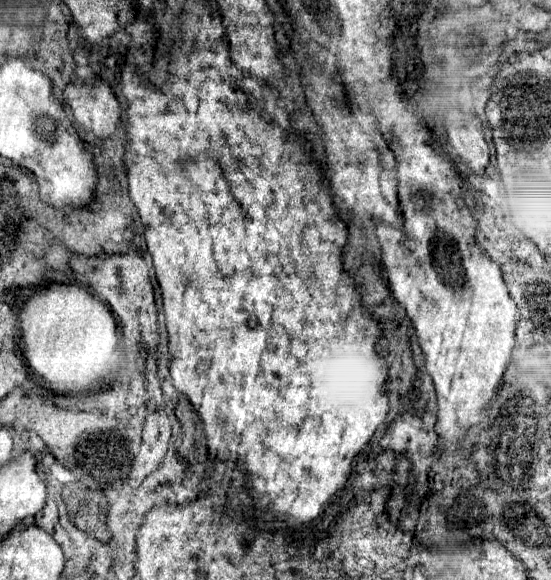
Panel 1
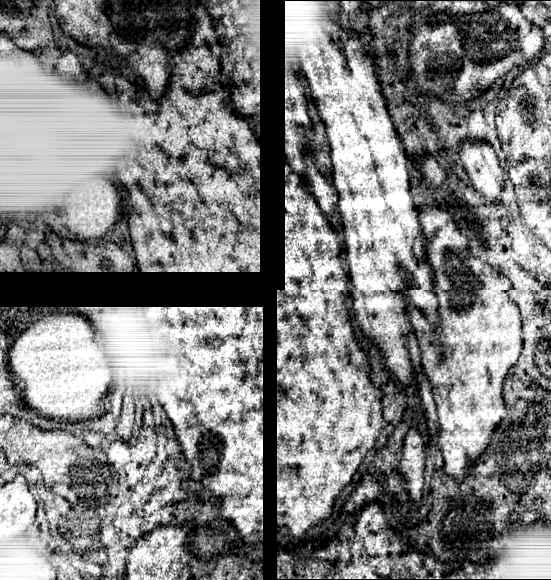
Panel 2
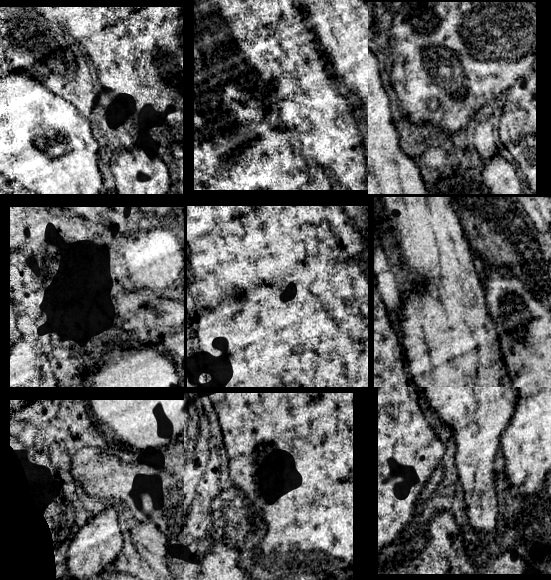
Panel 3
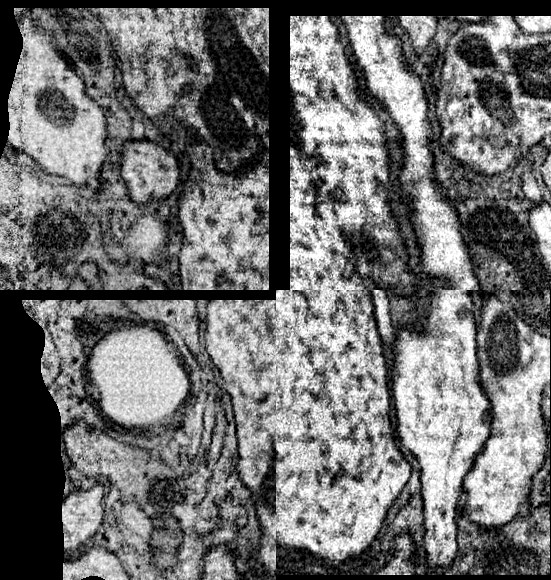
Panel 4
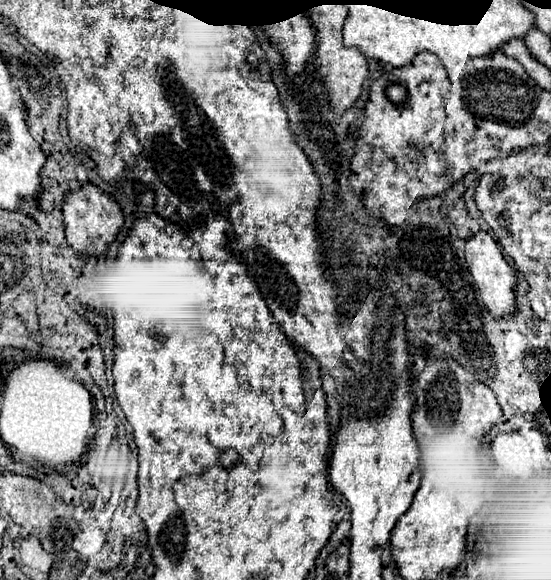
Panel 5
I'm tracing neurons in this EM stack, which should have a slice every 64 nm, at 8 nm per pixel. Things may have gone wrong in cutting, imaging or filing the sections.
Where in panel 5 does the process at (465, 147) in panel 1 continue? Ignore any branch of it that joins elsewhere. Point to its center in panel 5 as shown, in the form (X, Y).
(497, 281)

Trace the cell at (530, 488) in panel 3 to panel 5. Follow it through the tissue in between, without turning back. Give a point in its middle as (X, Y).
(453, 411)

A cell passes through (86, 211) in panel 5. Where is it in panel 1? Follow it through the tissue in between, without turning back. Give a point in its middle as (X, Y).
(94, 103)

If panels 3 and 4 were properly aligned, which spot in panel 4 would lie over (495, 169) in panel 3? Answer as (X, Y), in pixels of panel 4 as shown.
(535, 206)

